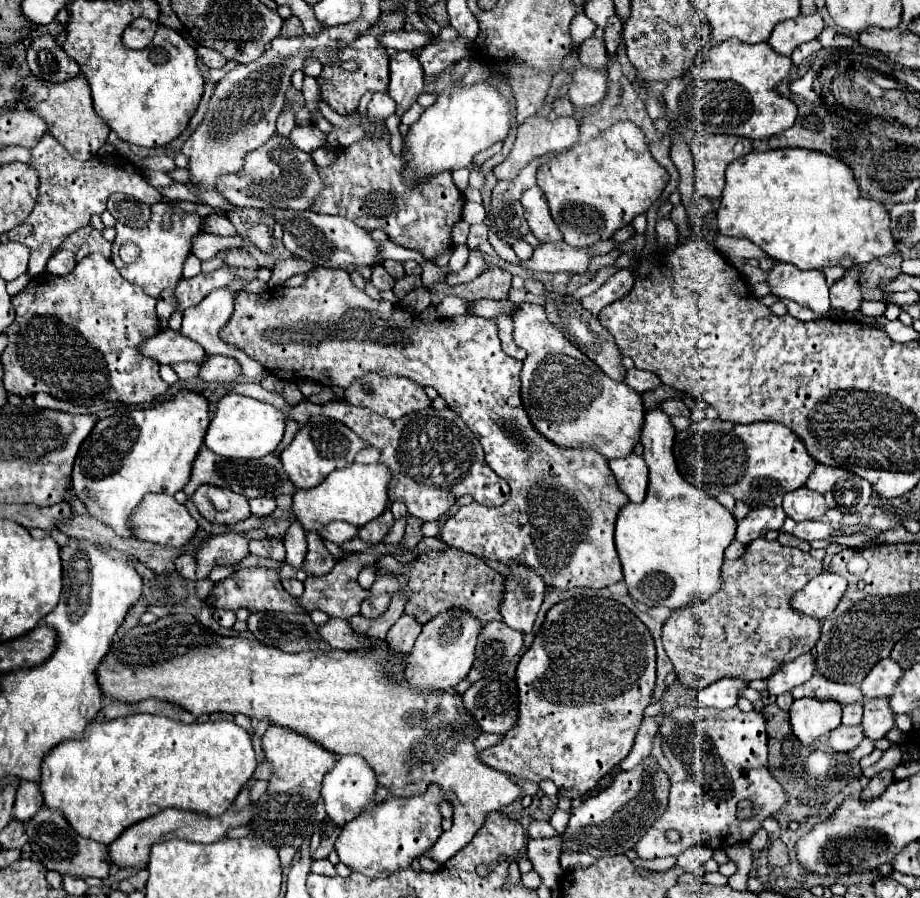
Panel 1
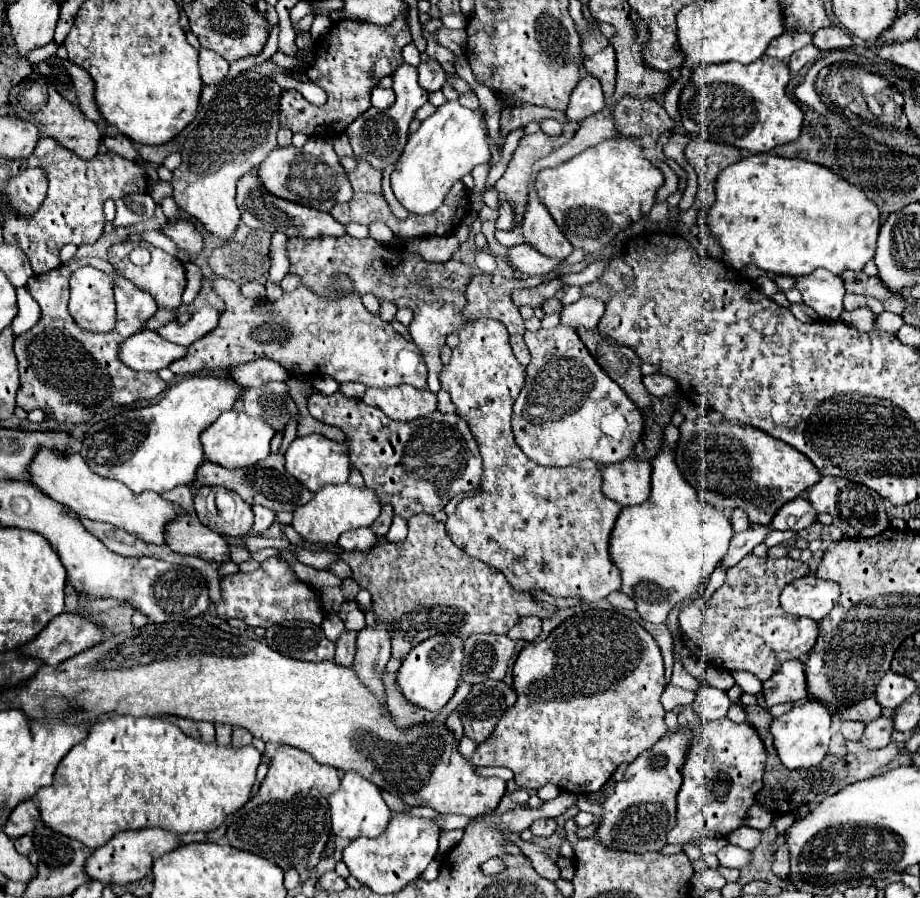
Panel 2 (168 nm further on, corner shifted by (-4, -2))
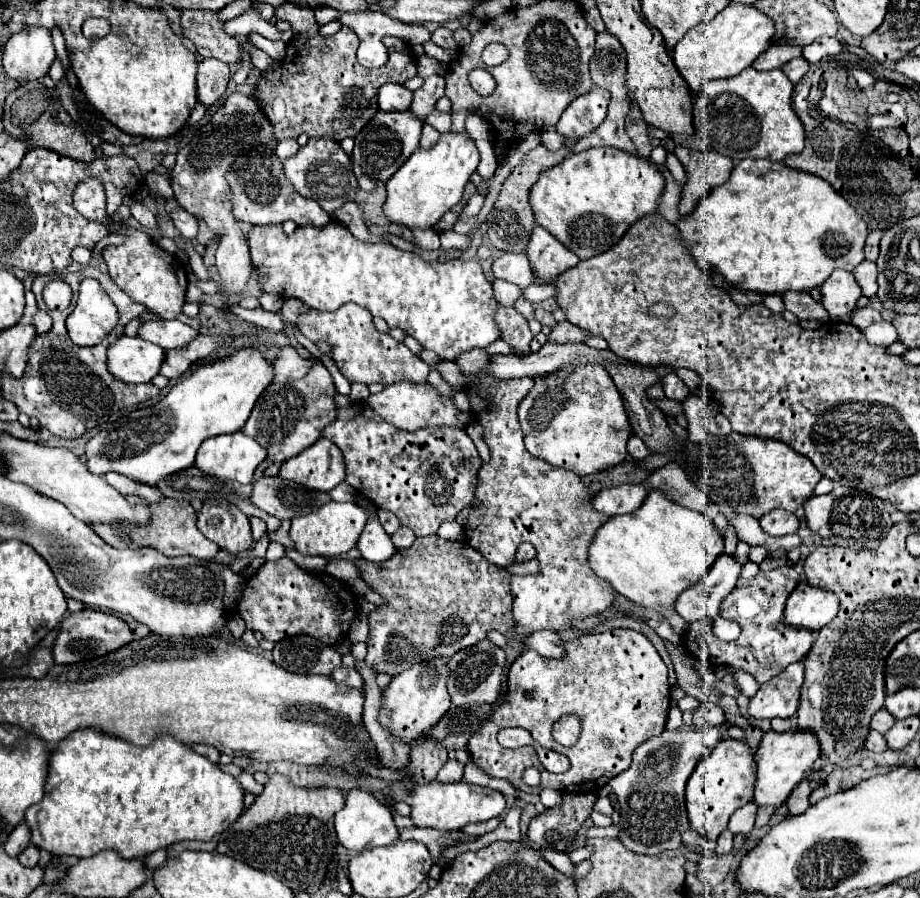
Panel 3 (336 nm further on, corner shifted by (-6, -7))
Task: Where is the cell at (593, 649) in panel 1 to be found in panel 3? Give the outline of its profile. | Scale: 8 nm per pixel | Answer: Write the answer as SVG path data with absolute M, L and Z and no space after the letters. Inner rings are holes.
M614 629L594 635L582 635L570 643L566 643L566 657L564 659L546 659L532 649L526 649L510 667L508 671L508 693L502 697L502 703L496 705L490 719L468 739L468 753L470 759L490 777L506 779L516 789L524 793L538 795L542 789L554 789L558 793L568 791L596 791L604 787L612 777L622 773L630 767L632 751L648 741L654 735L664 731L664 723L670 709L670 685L666 665L660 659L656 647L638 631L632 629ZM566 713L576 713L582 719L582 735L574 747L564 747L552 739L552 725ZM506 727L522 727L532 733L534 741L550 751L562 753L570 759L570 769L566 773L554 775L542 767L536 755L536 747L520 747L520 749L506 749L496 741L500 729ZM602 739L610 739L612 745L606 745ZM534 767L540 771L540 785L530 787L522 781L524 769Z

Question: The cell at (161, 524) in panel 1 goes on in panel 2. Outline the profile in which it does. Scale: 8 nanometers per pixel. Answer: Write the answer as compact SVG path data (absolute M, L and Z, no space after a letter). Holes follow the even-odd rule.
M42 450L32 460L32 478L42 492L46 492L52 500L68 506L76 514L86 516L90 520L108 522L144 542L152 542L158 546L166 544L166 526L178 516L174 504L164 500L156 492L144 492L134 496L120 482L92 474L92 470L88 470L80 454L62 456L62 454L48 454L48 450Z

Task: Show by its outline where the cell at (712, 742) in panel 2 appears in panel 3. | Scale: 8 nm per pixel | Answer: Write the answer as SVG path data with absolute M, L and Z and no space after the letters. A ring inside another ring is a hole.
M722 739L718 747L698 763L688 779L686 807L690 825L702 837L716 841L718 835L728 827L728 819L732 817L732 813L738 807L750 803L750 799L754 797L754 789L750 787L750 783L754 783L754 751L744 741Z

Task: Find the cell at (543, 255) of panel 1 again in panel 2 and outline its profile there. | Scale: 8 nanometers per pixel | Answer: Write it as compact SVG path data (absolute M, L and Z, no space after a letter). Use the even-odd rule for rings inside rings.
M522 244L522 246L514 246L508 250L510 252L510 266L522 274L534 276L534 274L548 274L552 270L556 270L562 262L550 256L540 254L536 248L532 248L530 244Z

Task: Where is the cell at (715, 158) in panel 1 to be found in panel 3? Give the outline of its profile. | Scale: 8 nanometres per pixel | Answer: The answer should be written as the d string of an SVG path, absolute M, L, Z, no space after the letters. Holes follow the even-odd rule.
M686 147L674 149L676 157L682 161L686 171L686 183L682 187L682 199L678 211L682 217L690 215L702 197L712 189L728 181L732 171L732 161L718 153L696 153Z

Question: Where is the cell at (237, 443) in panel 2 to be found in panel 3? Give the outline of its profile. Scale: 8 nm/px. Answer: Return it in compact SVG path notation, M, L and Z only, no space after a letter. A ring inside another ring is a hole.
M242 431L218 435L202 441L196 453L196 467L218 479L252 483L256 467L264 461L266 451Z

